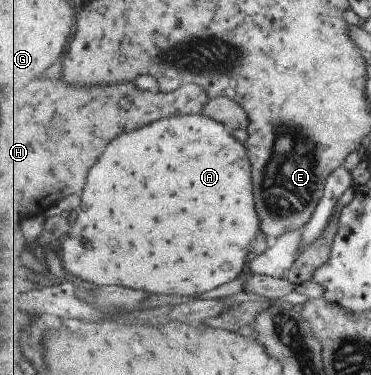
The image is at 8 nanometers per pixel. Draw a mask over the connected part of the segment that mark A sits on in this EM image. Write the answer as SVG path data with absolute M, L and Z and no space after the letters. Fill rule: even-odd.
M204 113L162 119L115 139L99 165L91 169L80 200L75 231L71 229L69 239L62 243L61 264L65 272L101 287L123 285L163 295L213 291L241 275L251 243L261 229L249 153L223 123ZM185 283L195 285L195 289L177 289Z

